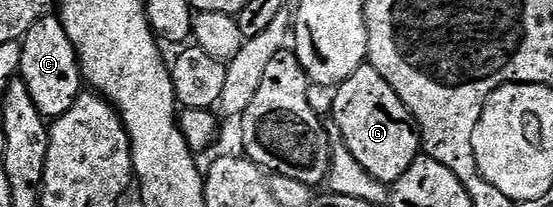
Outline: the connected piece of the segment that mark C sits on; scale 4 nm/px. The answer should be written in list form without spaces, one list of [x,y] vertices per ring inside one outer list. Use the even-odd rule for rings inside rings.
[[[46,16],[31,24],[19,45],[21,47],[19,78],[25,83],[35,108],[46,120],[63,116],[73,106],[77,95],[82,93],[83,79],[79,59],[61,28],[60,17]]]

